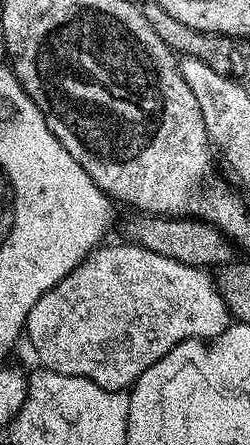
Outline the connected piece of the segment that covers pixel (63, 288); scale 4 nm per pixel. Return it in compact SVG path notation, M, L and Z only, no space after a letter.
M134 241L126 242L115 243L112 247L107 247L108 245L96 247L81 265L77 265L77 269L73 269L61 281L57 281L57 285L53 285L53 289L49 289L49 293L40 297L37 305L33 305L27 318L25 339L31 342L36 357L43 362L40 364L46 370L53 373L65 373L73 377L85 377L106 391L127 391L138 381L141 373L145 373L145 369L149 369L149 365L153 365L158 359L165 357L165 353L169 353L177 344L185 342L186 339L210 341L216 339L226 327L231 326L233 322L231 313L227 310L214 278L204 268L181 265L181 261L173 261L173 257L161 257L161 253L153 253Z

